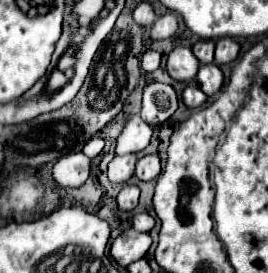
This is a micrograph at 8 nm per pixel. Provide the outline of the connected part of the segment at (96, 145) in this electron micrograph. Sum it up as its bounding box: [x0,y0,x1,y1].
[84,137,104,159]

